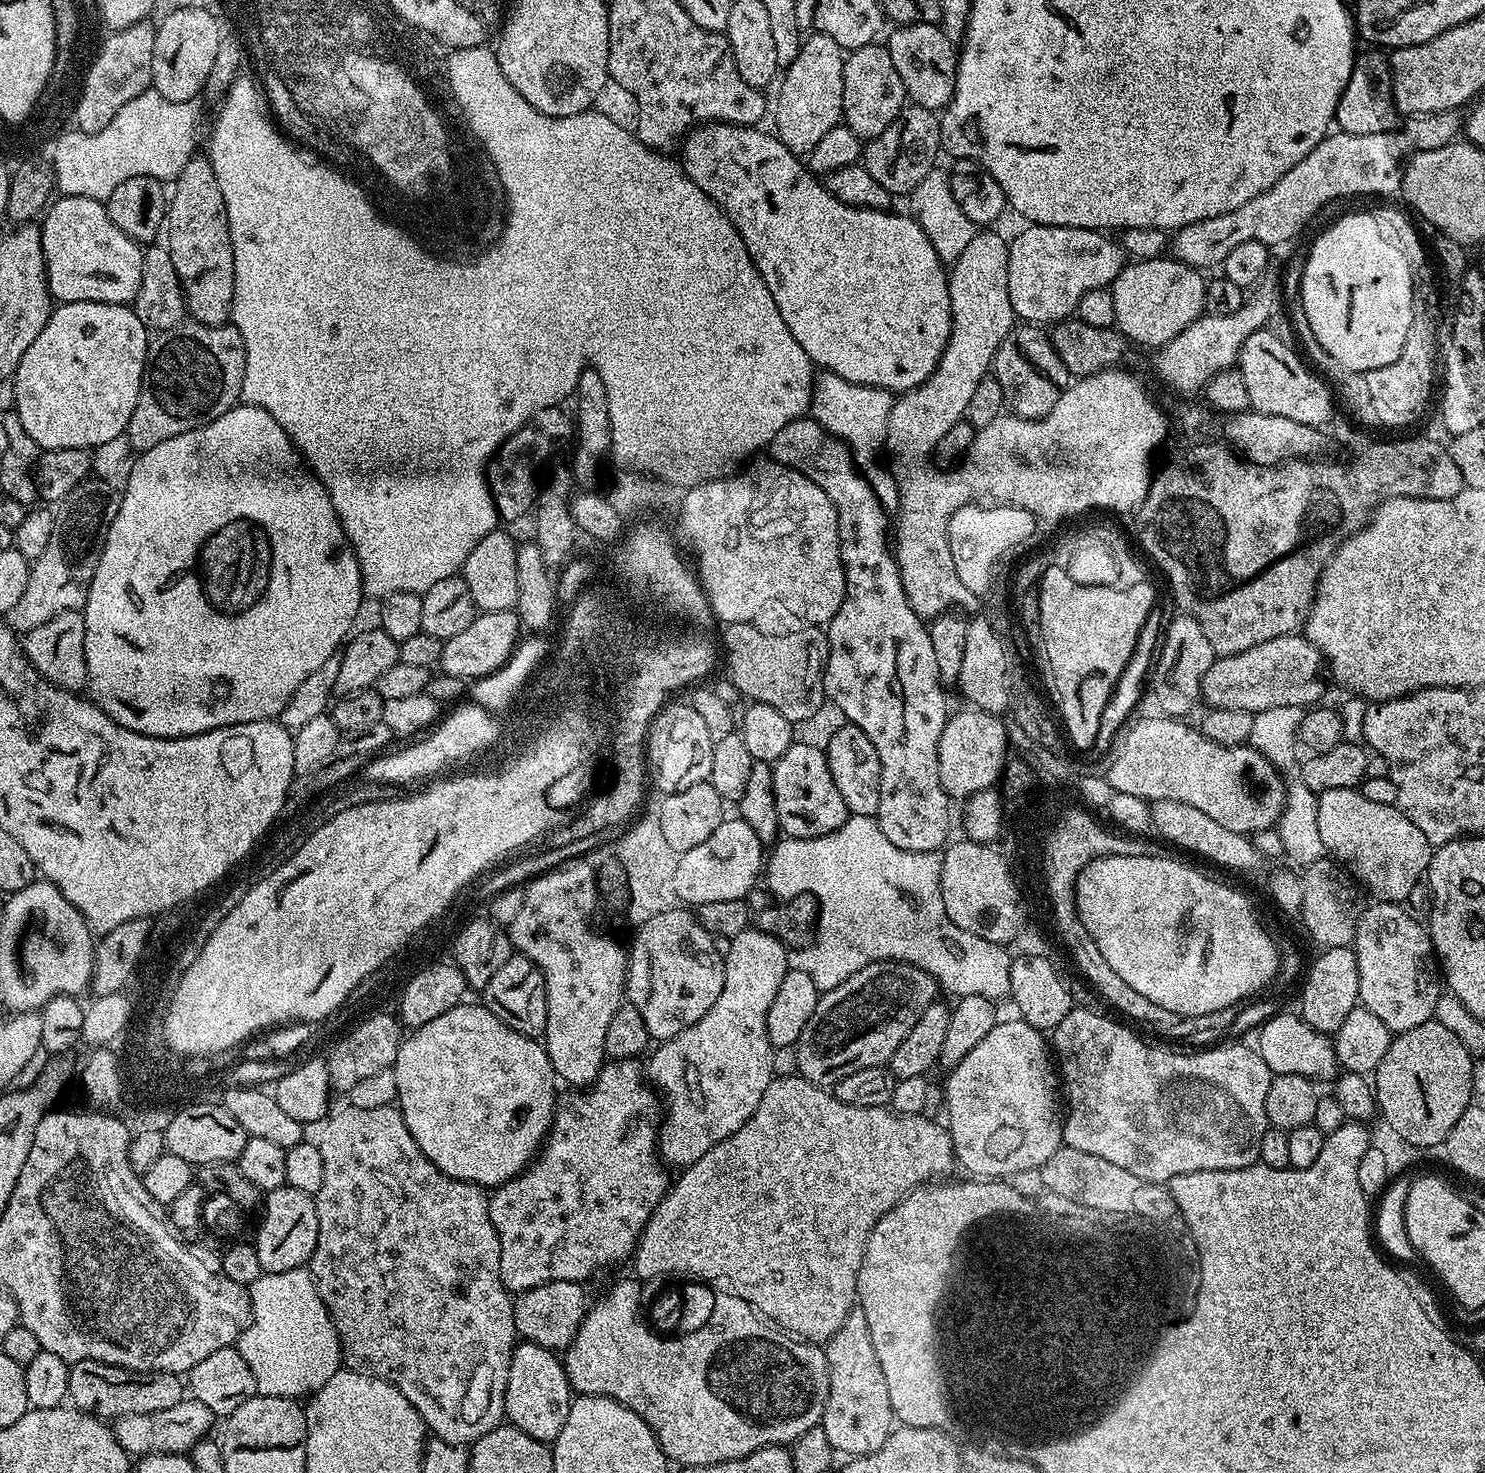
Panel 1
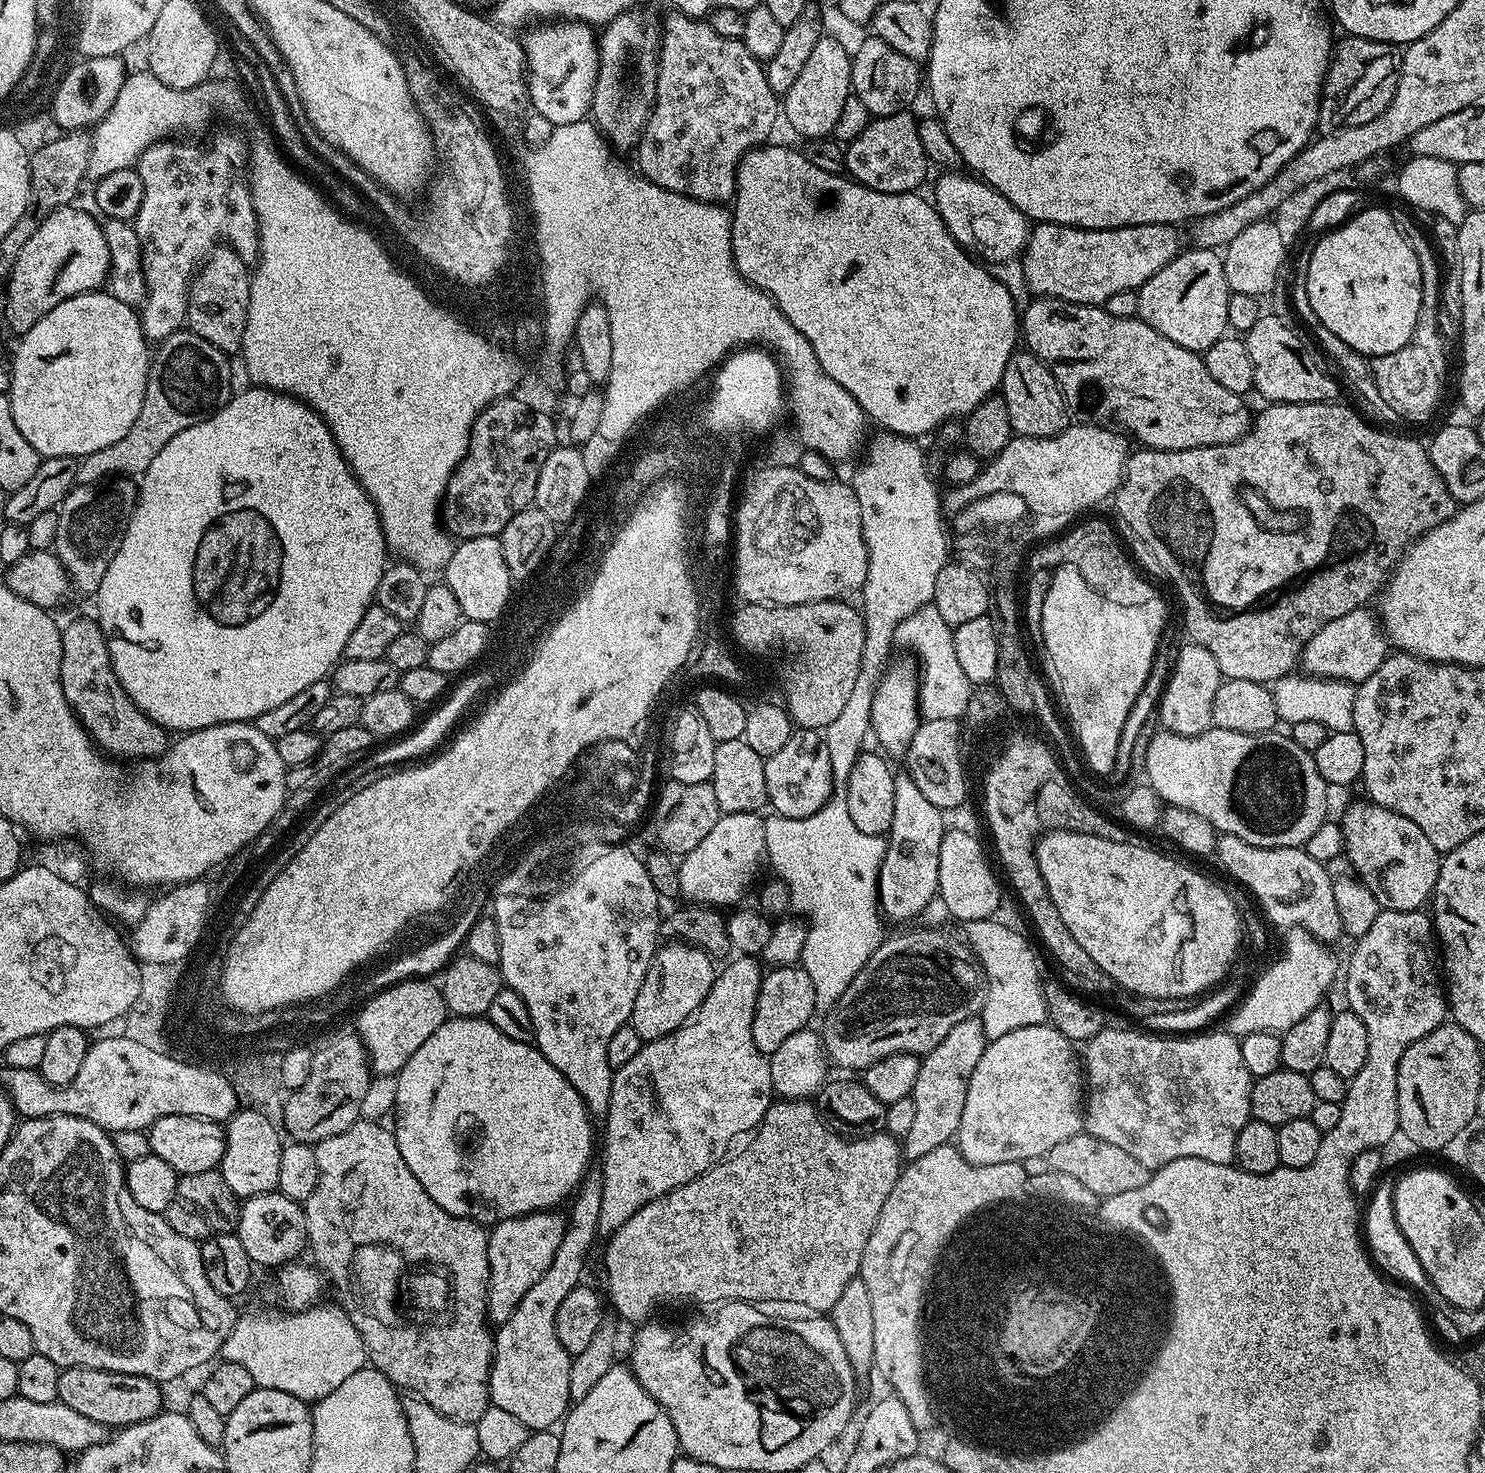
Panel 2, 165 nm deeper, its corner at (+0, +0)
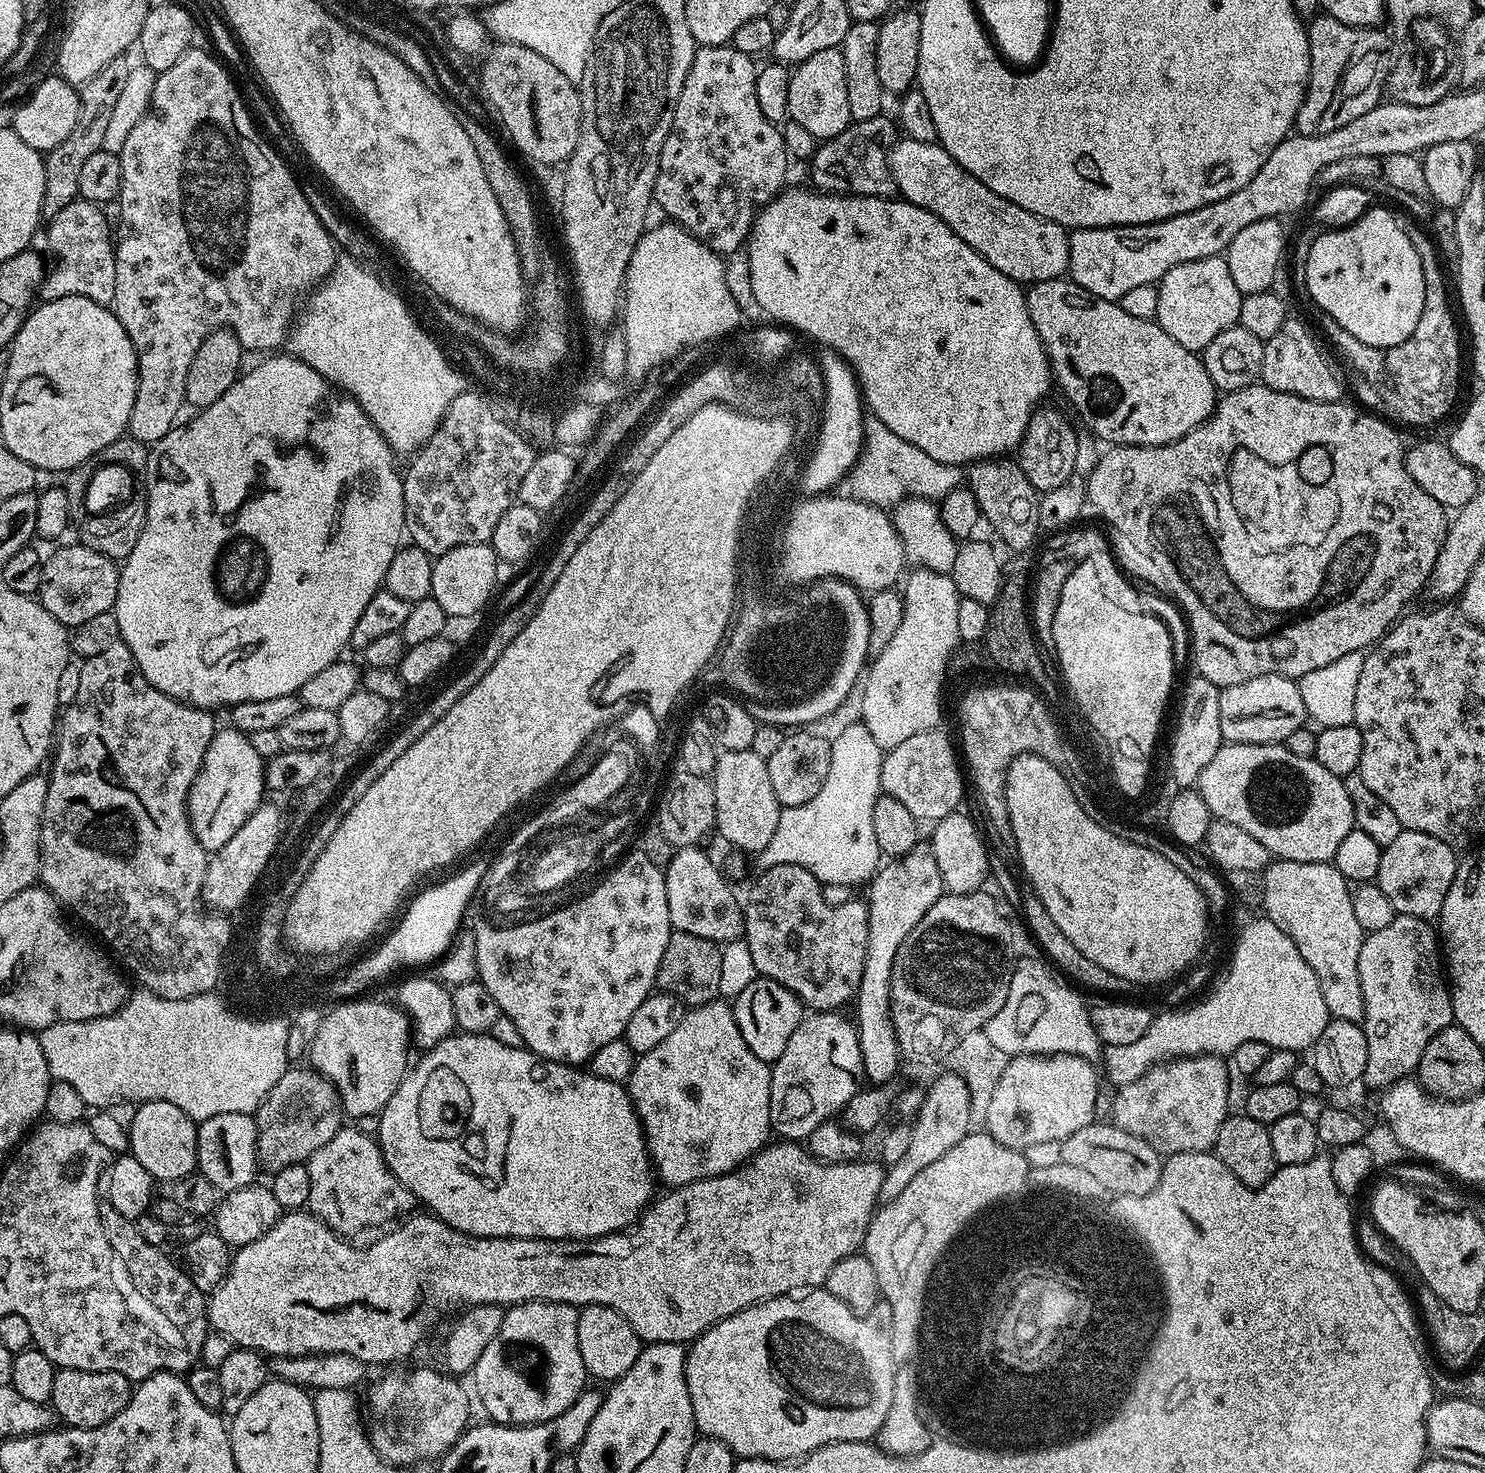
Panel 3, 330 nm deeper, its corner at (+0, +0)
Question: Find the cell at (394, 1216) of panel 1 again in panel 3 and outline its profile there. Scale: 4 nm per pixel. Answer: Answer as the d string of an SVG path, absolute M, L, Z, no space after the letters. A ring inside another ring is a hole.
M340 1127L338 1134L334 1134L326 1146L314 1150L306 1162L310 1170L307 1211L317 1216L327 1228L333 1228L341 1234L356 1232L367 1224L384 1224L392 1219L395 1221L401 1214L411 1213L418 1204L412 1192L406 1190L406 1186L402 1186L402 1182L398 1182L398 1178L394 1178L386 1166L379 1143L361 1132L359 1127L348 1127Z

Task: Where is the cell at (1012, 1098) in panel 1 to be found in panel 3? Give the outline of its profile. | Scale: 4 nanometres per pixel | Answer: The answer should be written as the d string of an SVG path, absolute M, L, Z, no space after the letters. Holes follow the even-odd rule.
M1065 1052L1056 1056L1011 1057L1002 1074L995 1077L983 1127L1002 1146L1017 1150L1070 1138L1070 1134L1095 1123L1100 1074L1094 1067L1093 1061Z

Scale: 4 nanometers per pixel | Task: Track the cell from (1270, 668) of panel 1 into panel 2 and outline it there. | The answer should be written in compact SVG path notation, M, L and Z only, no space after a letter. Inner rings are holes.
M1367 607L1354 610L1350 614L1342 614L1342 618L1334 618L1322 630L1318 630L1304 645L1304 650L1300 654L1299 663L1304 664L1303 671L1309 676L1318 676L1325 680L1344 680L1347 684L1359 686L1363 680L1370 678L1378 666L1390 655L1390 645L1382 631L1382 625L1375 615L1368 613Z

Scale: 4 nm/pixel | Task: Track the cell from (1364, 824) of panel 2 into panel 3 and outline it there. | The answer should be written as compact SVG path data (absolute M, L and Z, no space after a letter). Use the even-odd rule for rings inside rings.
M1400 830L1389 844L1383 845L1375 883L1380 885L1382 894L1390 898L1390 906L1394 906L1399 915L1432 922L1439 917L1442 902L1446 902L1446 890L1450 890L1450 882L1454 882L1457 863L1457 849L1446 846L1446 842L1430 838L1430 834Z

